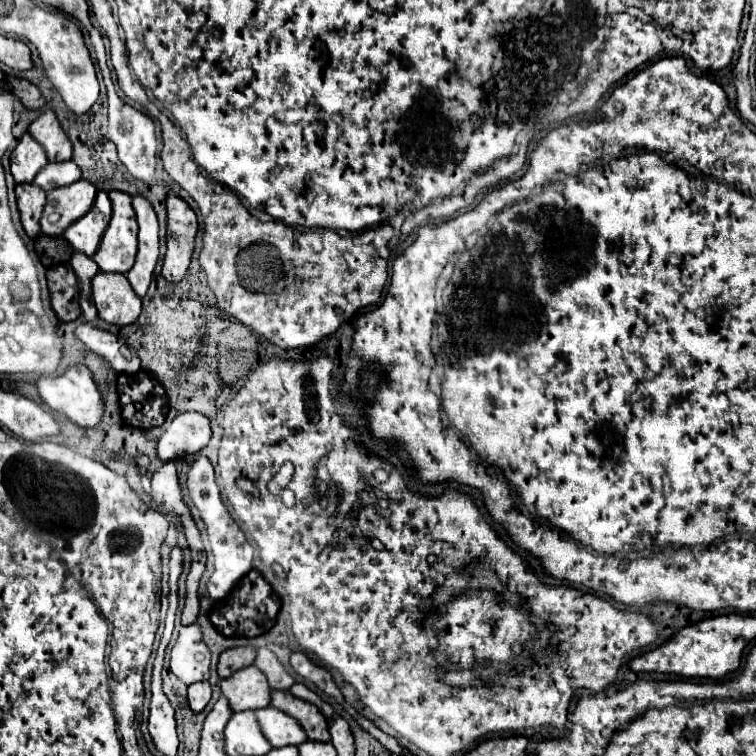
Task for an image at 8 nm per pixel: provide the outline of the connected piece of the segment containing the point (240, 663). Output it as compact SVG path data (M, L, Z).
M235 647L235 649L223 651L219 657L219 665L217 665L219 677L223 679L223 677L229 677L243 667L249 667L253 663L255 655L257 655L255 647Z

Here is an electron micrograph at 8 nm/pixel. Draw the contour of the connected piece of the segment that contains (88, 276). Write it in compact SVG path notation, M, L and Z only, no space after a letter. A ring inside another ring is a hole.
M73 253L71 257L71 267L79 279L79 305L81 305L81 313L87 321L95 321L97 319L97 309L93 305L91 299L91 279L99 273L99 267L93 259L89 259L83 253Z

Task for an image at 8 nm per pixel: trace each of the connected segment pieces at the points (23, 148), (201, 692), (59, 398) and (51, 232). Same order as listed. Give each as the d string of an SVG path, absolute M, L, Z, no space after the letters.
M25 133L11 155L11 173L15 183L31 183L45 165L47 155L43 147L29 133Z
M201 681L201 683L193 683L189 685L189 707L193 713L201 713L205 709L205 705L209 703L211 699L211 687L209 687L209 681Z
M73 365L73 367L69 367L61 375L45 375L45 377L39 377L39 381L35 385L39 389L41 401L49 409L63 413L67 419L71 419L79 427L95 427L101 421L103 401L101 401L101 395L97 391L95 381L93 381L93 375L91 375L91 371L85 365Z
M79 179L71 185L49 191L45 211L41 217L41 231L49 237L63 235L63 231L71 223L87 215L95 195L97 195L97 189L85 179Z

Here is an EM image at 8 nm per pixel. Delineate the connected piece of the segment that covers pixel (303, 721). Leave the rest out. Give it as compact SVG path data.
M273 691L271 705L297 719L311 741L329 741L327 719L319 713L315 705L293 697L289 691Z

